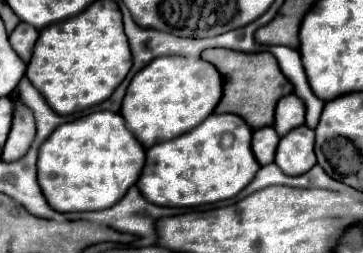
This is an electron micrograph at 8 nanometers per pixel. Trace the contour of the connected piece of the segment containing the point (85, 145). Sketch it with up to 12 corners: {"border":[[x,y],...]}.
{"border":[[96,111],[40,147],[56,211],[100,211],[138,181],[146,151]]}

